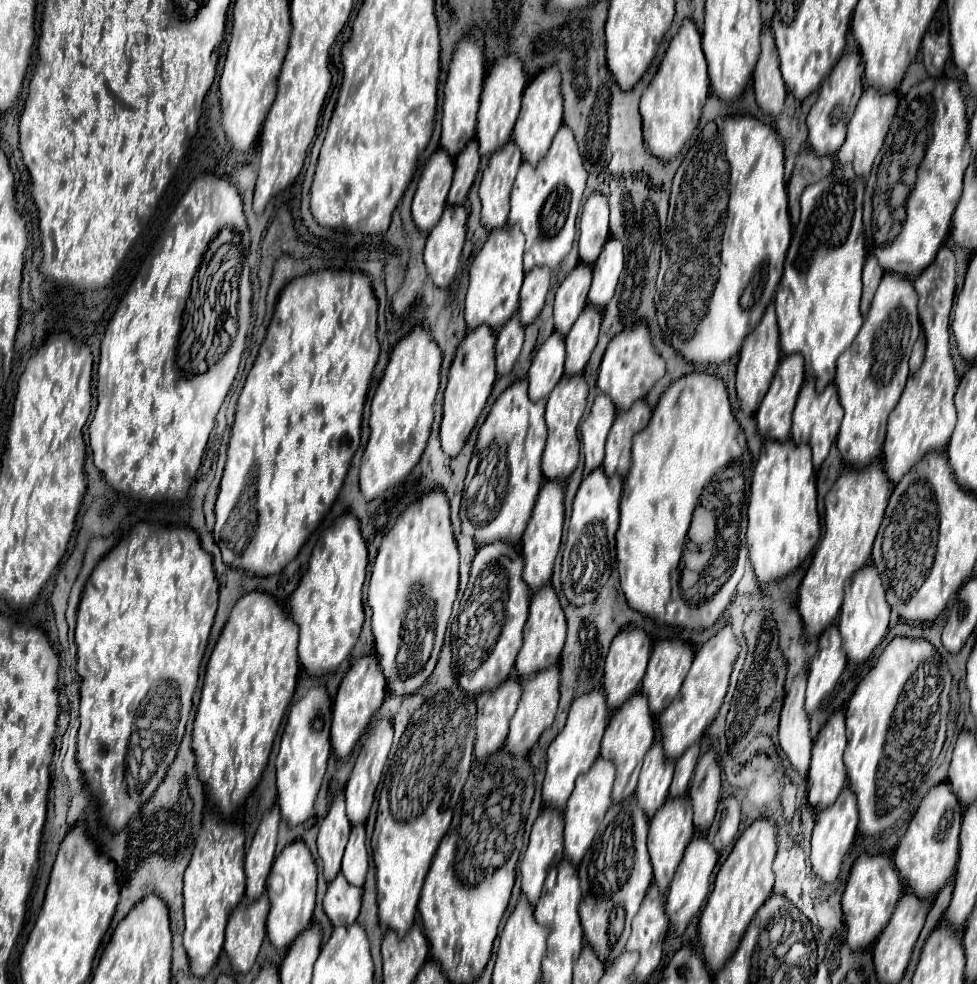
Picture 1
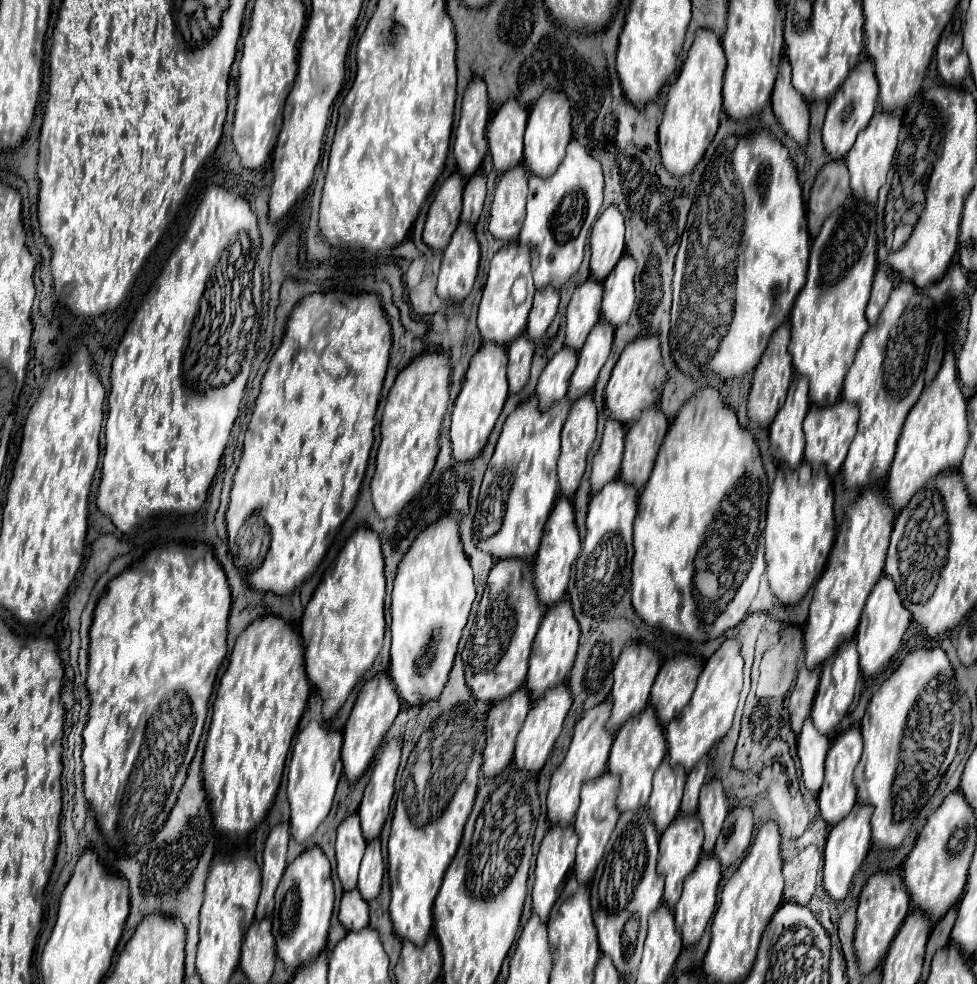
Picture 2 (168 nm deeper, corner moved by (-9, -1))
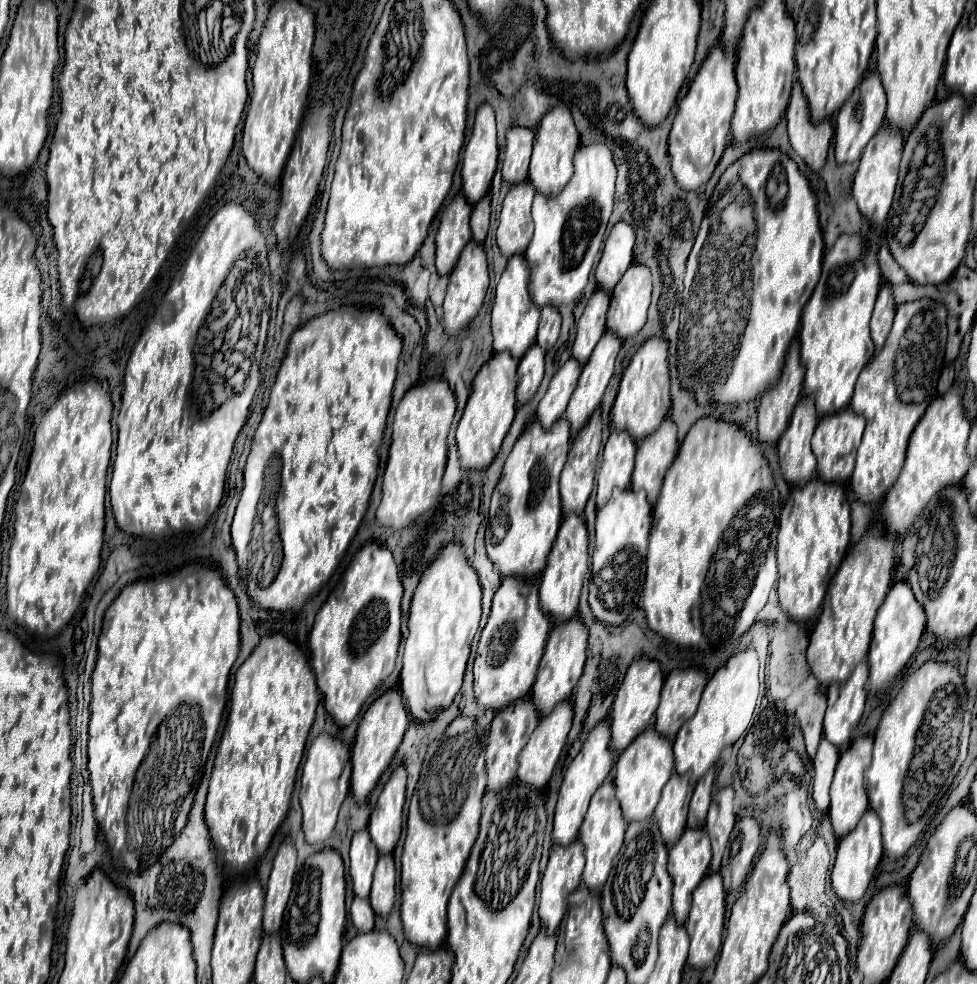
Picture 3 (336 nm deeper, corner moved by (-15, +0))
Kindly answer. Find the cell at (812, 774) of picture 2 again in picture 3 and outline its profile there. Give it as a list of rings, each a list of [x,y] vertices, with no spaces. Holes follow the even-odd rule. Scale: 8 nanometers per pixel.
[[[822,738],[818,754],[814,758],[814,772],[816,774],[814,774],[814,792],[812,792],[814,806],[820,812],[828,812],[828,806],[830,806],[828,788],[832,784],[832,776],[834,776],[838,758],[840,758],[840,752],[836,750],[836,746],[832,746],[826,738]]]

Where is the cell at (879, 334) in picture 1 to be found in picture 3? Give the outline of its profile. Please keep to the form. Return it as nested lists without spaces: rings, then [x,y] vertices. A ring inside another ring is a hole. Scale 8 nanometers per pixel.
[[[930,298],[902,304],[896,310],[894,326],[884,350],[862,370],[850,402],[850,408],[866,418],[864,438],[850,480],[854,494],[862,502],[880,502],[896,482],[906,460],[908,438],[928,404],[938,396],[936,384],[944,364],[946,338],[948,328],[944,306]]]

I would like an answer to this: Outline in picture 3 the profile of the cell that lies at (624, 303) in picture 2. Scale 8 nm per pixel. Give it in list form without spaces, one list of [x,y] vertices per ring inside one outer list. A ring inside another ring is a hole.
[[[632,264],[612,292],[608,330],[620,340],[636,336],[646,324],[652,296],[652,274],[642,264]]]

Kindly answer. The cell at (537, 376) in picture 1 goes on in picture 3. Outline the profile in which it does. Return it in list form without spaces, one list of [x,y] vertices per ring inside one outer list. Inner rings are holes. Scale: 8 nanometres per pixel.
[[[570,358],[552,378],[550,388],[546,392],[546,396],[540,400],[538,404],[538,420],[544,426],[544,430],[550,430],[550,426],[560,420],[564,416],[564,410],[568,406],[568,400],[572,396],[572,390],[576,388],[578,376],[580,376],[582,366]]]

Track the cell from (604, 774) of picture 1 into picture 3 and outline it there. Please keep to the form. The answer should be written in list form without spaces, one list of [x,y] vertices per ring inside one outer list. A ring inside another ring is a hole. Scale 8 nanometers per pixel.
[[[604,782],[594,792],[594,796],[590,800],[588,814],[586,814],[584,824],[580,828],[580,842],[584,844],[584,852],[586,852],[586,868],[584,868],[584,874],[582,874],[582,882],[586,884],[588,890],[600,892],[602,886],[606,884],[606,880],[610,876],[610,870],[614,868],[614,858],[622,848],[624,832],[626,832],[626,822],[622,818],[620,804],[618,804],[618,800],[614,796],[614,784]]]

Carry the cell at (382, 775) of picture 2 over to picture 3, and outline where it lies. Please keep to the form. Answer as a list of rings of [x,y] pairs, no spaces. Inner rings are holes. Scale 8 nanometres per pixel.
[[[398,766],[386,782],[370,816],[368,832],[380,854],[390,854],[402,834],[402,808],[406,802],[406,768]]]

